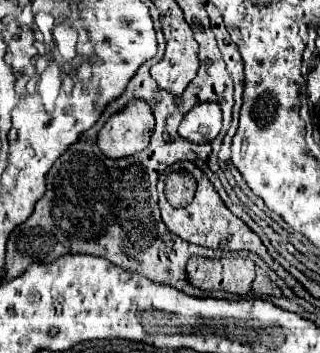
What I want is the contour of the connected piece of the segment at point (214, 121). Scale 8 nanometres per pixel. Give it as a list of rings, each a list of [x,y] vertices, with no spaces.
[[[203,102],[191,108],[179,126],[179,136],[193,142],[211,142],[221,130],[221,106],[217,102]]]

